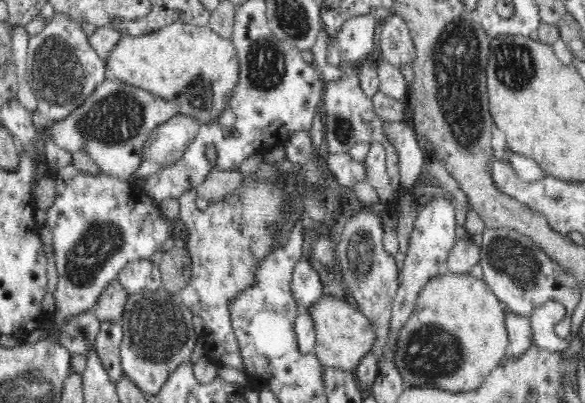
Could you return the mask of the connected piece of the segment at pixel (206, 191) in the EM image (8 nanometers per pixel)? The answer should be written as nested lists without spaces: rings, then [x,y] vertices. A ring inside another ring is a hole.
[[[212,169],[204,182],[197,186],[198,197],[206,198],[210,202],[222,200],[230,192],[235,192],[243,184],[245,176],[238,169],[232,171],[222,171],[222,169]]]

